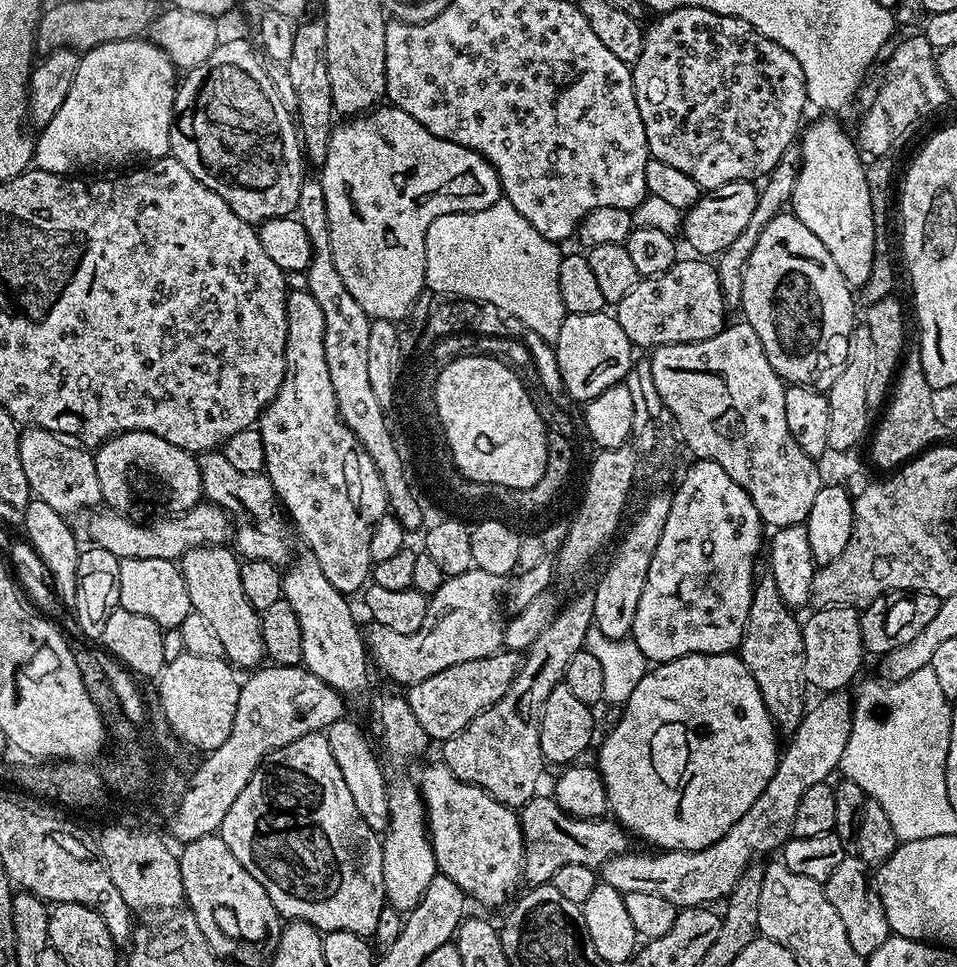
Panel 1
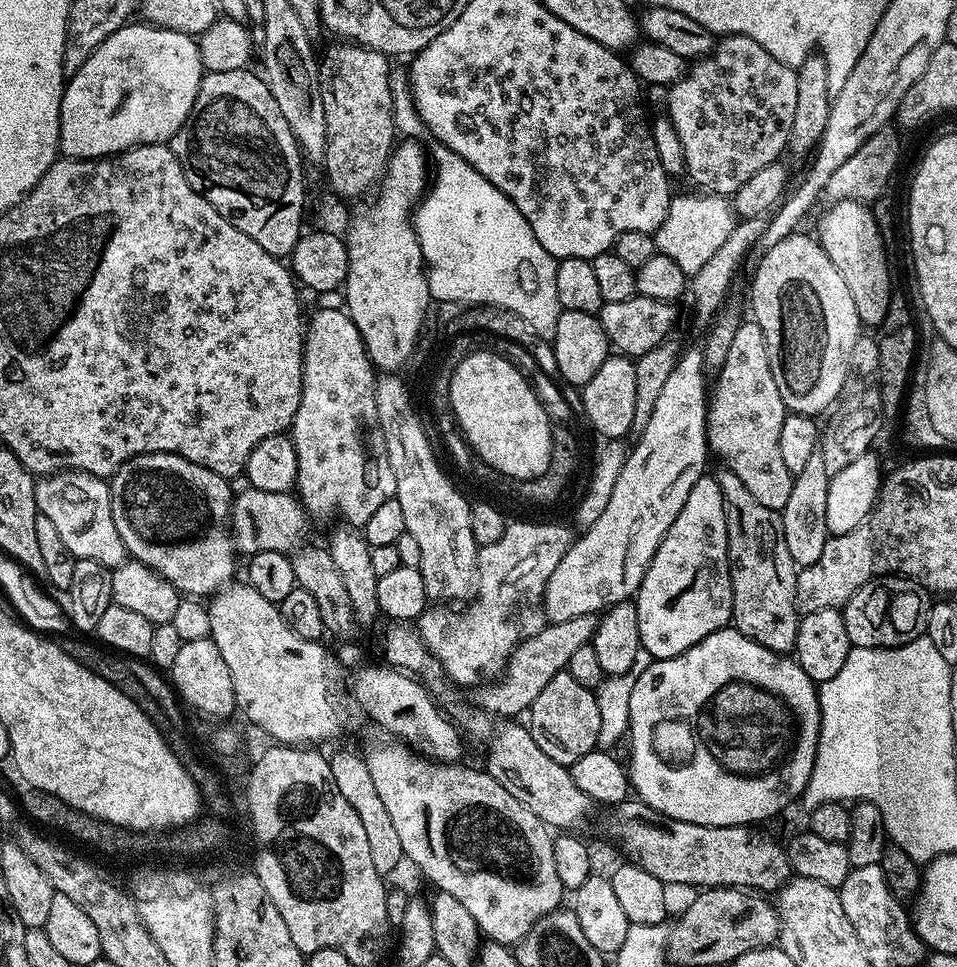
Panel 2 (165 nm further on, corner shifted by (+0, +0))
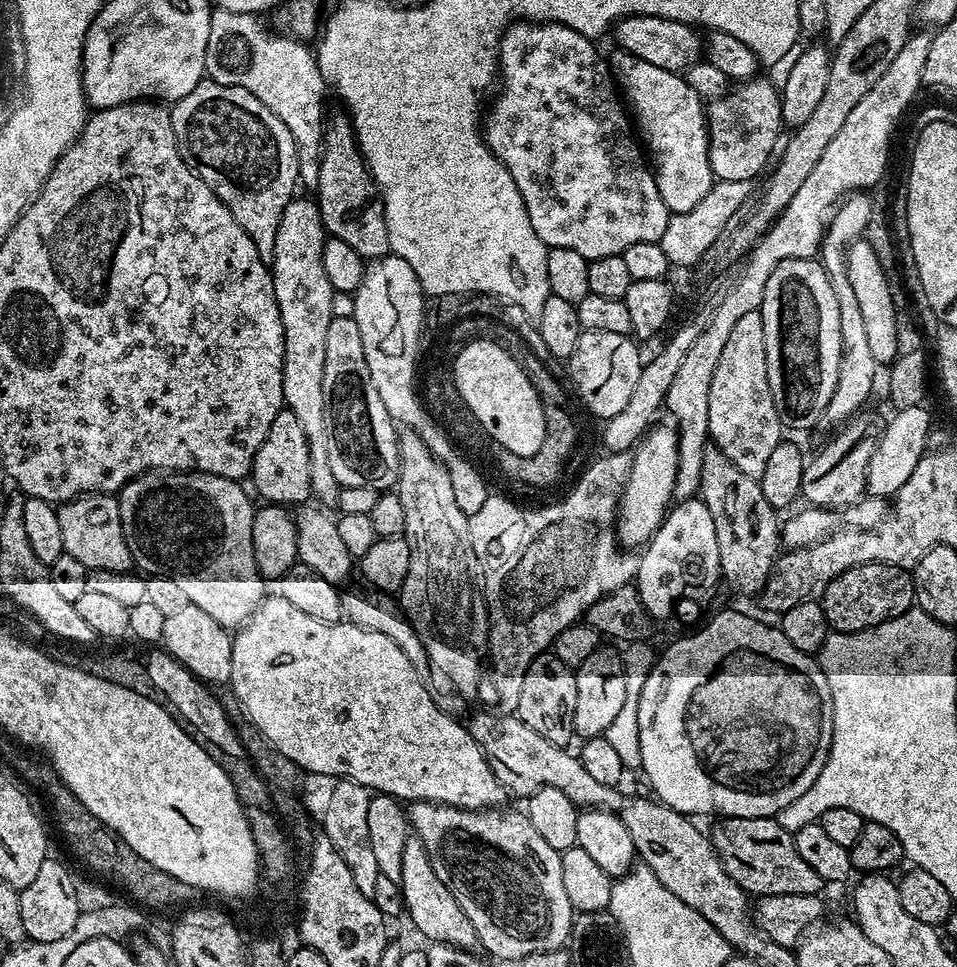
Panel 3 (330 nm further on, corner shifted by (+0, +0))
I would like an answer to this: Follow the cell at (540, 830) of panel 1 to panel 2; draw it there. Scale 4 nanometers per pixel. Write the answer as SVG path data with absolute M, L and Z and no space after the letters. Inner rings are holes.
M636 798L624 800L609 812L608 832L620 843L628 855L625 857L646 874L654 874L665 886L697 884L700 890L738 888L775 894L793 875L787 851L772 840L763 840L751 827L698 826L669 816L661 819L654 809Z

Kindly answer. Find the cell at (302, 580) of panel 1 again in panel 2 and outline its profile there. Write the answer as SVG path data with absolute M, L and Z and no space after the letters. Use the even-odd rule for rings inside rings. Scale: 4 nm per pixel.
M388 742L392 744L376 744L369 752L366 752L364 761L370 770L370 778L374 782L374 787L378 790L378 798L386 806L386 814L390 814L390 822L394 822L394 830L398 833L398 842L402 842L407 863L412 863L430 883L433 889L447 894L449 900L455 900L457 904L466 906L470 910L470 918L480 927L481 933L489 941L505 946L515 946L520 943L520 939L527 934L535 924L546 914L557 911L561 907L560 899L566 896L566 890L562 882L558 882L558 870L554 870L554 850L552 842L553 833L548 825L544 824L534 815L514 794L510 794L486 770L476 768L459 768L461 765L456 762L437 762L431 758L425 758L417 754L403 742Z

